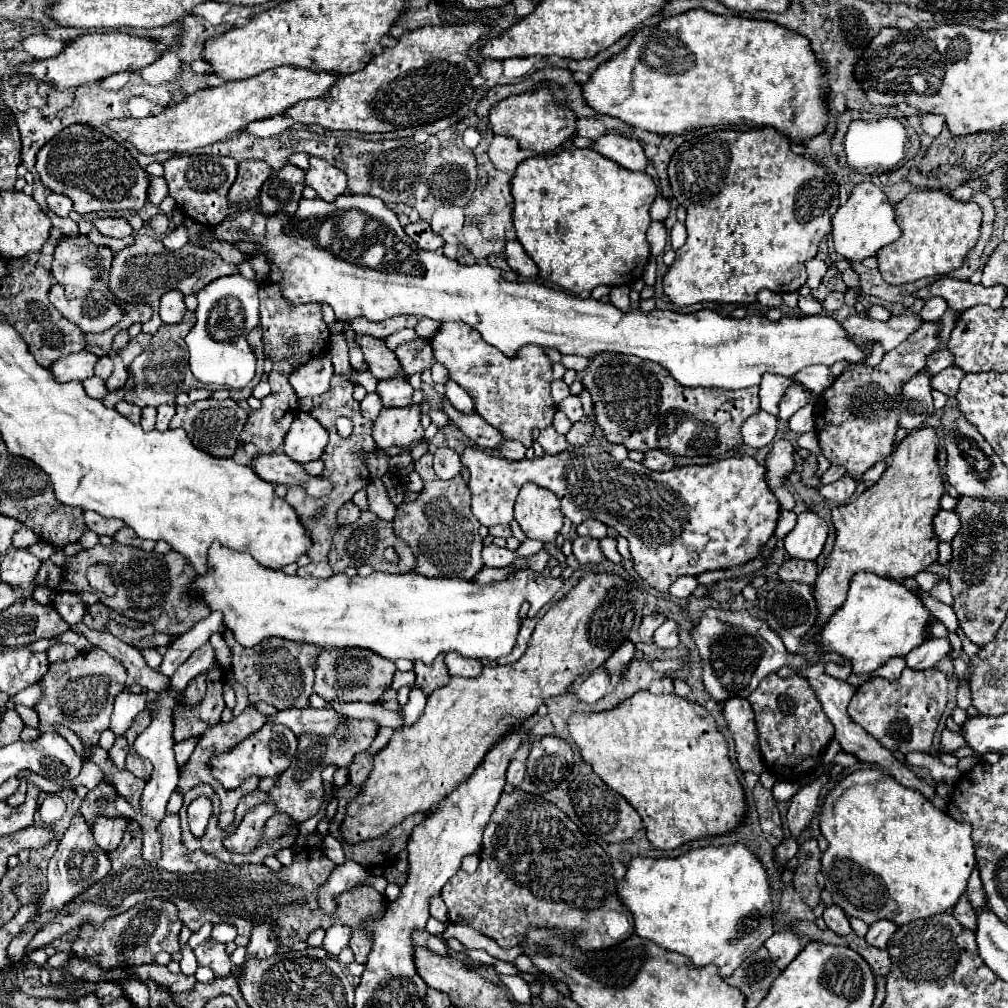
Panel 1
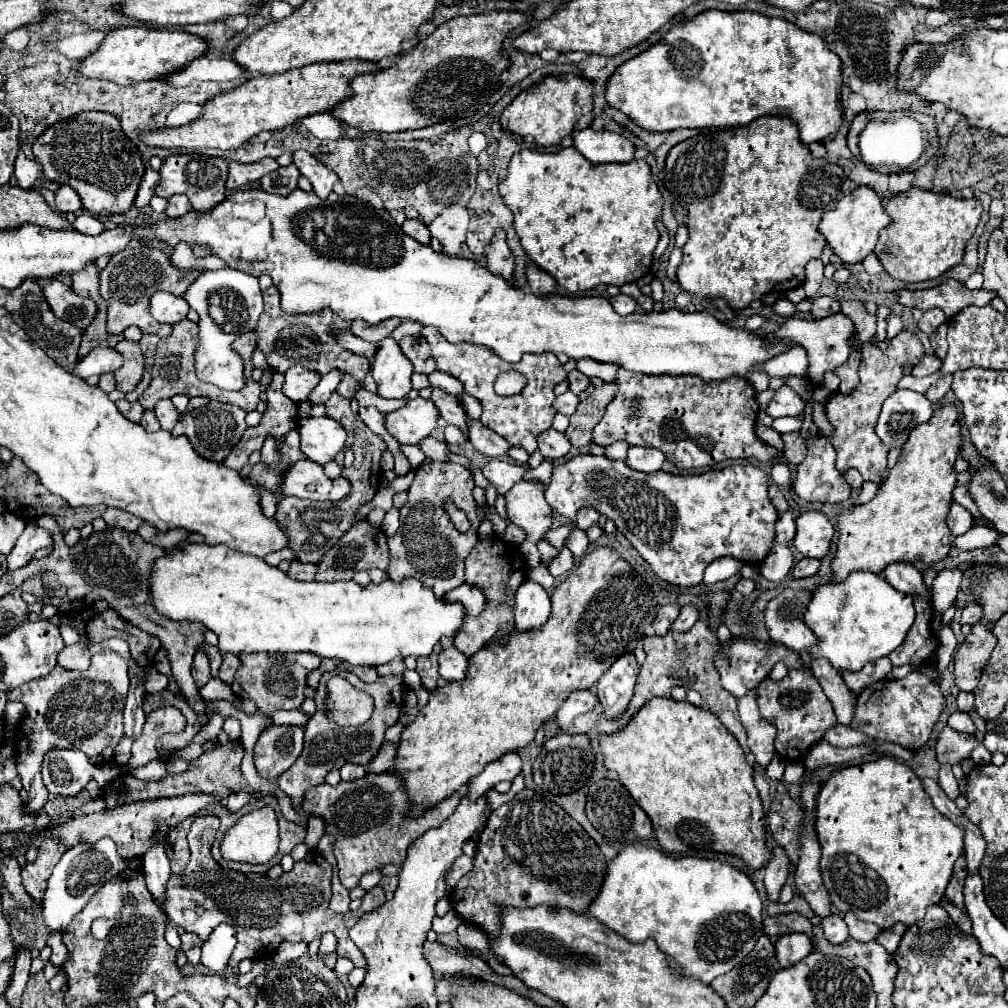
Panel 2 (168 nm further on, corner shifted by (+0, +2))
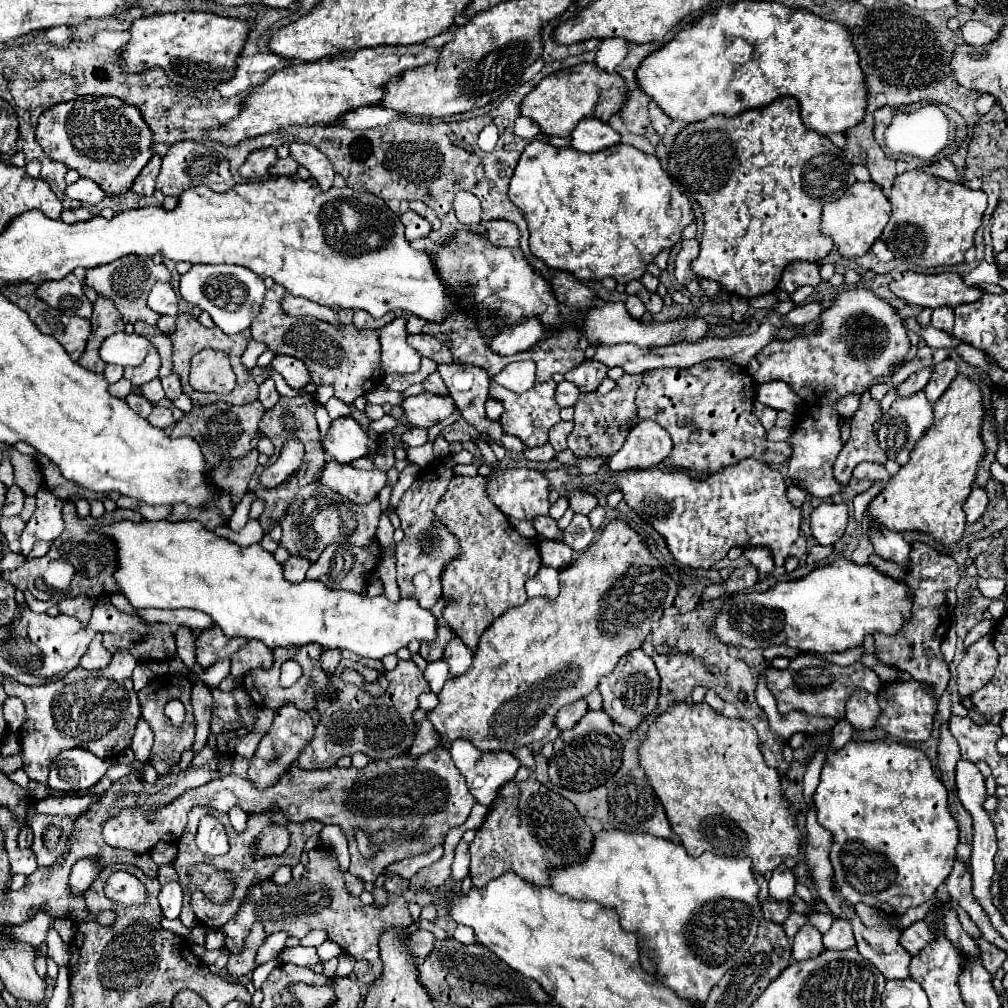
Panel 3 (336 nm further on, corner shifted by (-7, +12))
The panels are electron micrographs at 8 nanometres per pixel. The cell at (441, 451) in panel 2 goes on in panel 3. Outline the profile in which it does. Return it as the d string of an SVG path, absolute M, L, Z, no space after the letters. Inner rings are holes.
M415 427L411 431L405 431L399 439L405 443L405 447L419 447L427 441L427 429L417 429Z

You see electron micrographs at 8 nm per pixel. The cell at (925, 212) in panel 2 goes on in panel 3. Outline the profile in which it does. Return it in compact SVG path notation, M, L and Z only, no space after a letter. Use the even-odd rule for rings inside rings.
M921 169L895 177L891 187L891 219L881 239L897 259L919 267L941 267L963 263L963 255L973 247L973 235L987 209L985 191L973 191L963 183L933 177Z

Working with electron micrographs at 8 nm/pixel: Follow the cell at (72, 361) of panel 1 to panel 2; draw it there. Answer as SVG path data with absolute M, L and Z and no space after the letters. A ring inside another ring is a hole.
M106 347L106 349L94 349L86 357L78 359L78 363L74 365L72 371L80 379L88 379L92 375L102 375L106 371L116 371L120 365L122 365L122 357L118 357L118 353L114 349Z

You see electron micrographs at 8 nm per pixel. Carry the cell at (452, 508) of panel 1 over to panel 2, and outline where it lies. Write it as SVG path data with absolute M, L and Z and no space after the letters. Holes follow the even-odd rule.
M424 459L424 463L416 469L414 483L408 489L408 501L400 509L400 529L396 531L396 535L388 537L390 579L402 581L404 577L416 577L426 587L432 587L432 591L438 595L444 595L464 583L464 561L474 549L474 543L478 543L476 529L480 525L480 521L476 519L472 489L474 477L466 467ZM446 499L452 499L454 505L466 513L468 521L472 523L468 533L456 531L444 509Z

